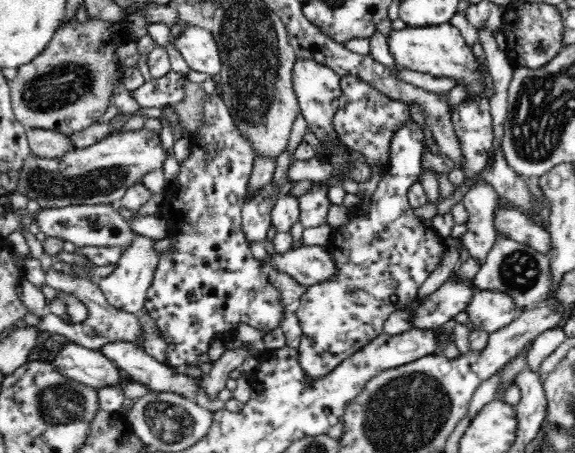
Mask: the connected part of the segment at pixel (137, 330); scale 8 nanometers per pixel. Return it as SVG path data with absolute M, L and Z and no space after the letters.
M52 267L45 271L45 284L52 286L61 292L73 293L88 308L88 316L85 321L78 326L43 326L38 322L37 332L47 330L50 334L63 334L74 343L80 344L91 350L100 350L101 346L111 341L131 341L136 342L141 336L141 323L139 323L139 313L123 312L109 304L103 291L96 282L85 278L77 278L65 273L60 273Z

